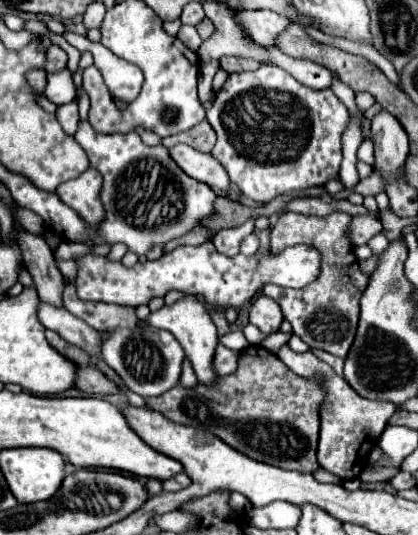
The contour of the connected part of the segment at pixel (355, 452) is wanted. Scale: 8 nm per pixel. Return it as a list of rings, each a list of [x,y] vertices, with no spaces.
[[[283,346],[277,356],[297,376],[307,378],[307,380],[315,380],[317,384],[321,384],[328,389],[325,400],[321,404],[321,410],[319,410],[321,430],[319,430],[317,460],[319,460],[321,468],[333,472],[341,480],[357,478],[361,474],[363,466],[367,464],[367,454],[371,452],[373,444],[377,442],[377,438],[381,436],[381,432],[385,430],[389,418],[393,416],[393,412],[397,408],[393,408],[393,404],[389,404],[389,402],[385,404],[385,402],[373,402],[373,400],[361,398],[341,376],[335,374],[335,370],[327,362],[319,360],[311,352],[295,354],[293,350],[289,350],[289,346]]]

